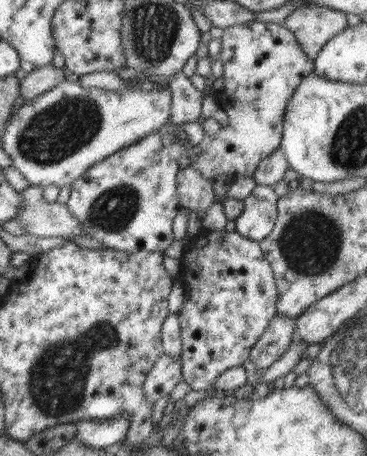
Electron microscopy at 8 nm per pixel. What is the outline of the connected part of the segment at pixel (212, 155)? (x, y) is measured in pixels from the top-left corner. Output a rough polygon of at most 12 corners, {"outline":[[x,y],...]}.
{"outline":[[284,25],[220,39],[229,116],[189,166],[251,178],[314,67]]}

